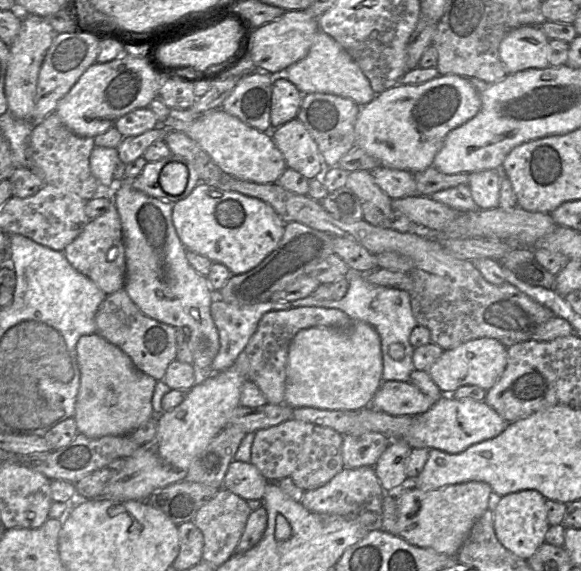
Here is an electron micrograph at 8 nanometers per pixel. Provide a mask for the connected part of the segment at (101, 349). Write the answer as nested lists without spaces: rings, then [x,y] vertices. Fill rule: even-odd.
[[[93,333],[82,335],[79,338],[76,344],[76,354],[80,368],[80,387],[73,419],[79,433],[89,438],[131,434],[141,424],[154,416],[151,399],[157,380],[140,371],[131,358],[120,348],[97,333]]]

